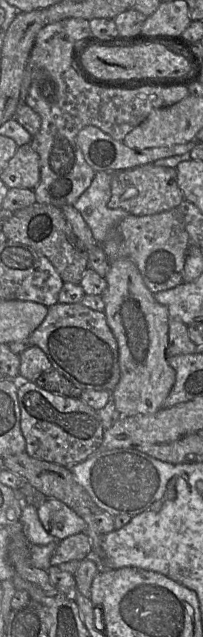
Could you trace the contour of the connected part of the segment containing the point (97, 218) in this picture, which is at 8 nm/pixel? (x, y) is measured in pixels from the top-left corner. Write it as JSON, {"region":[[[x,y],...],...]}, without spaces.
{"region":[[[96,172],[90,186],[74,204],[91,229],[97,244],[106,241],[111,230],[130,215],[123,209],[110,209],[107,206],[111,197],[111,180],[114,173]]]}

